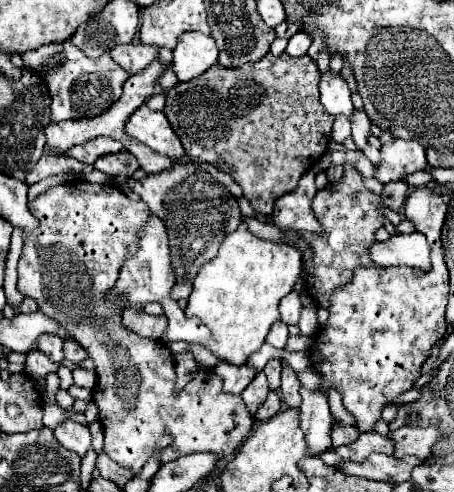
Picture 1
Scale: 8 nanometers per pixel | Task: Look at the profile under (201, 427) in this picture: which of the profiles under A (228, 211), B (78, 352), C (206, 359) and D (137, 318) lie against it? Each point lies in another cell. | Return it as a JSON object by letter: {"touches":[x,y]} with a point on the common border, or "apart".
{"A":{"touches":[147,206]},"B":{"touches":[82,346]},"C":{"touches":[205,367]},"D":{"touches":[134,332]}}

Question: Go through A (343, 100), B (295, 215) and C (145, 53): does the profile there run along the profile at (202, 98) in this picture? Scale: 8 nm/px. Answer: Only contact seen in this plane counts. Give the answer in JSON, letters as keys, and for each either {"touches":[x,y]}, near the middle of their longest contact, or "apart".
{"A":{"touches":[320,100]},"B":{"touches":[289,191]},"C":"apart"}

